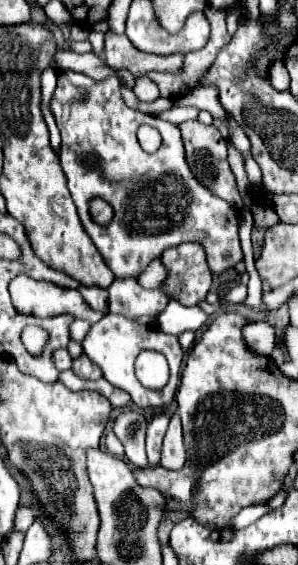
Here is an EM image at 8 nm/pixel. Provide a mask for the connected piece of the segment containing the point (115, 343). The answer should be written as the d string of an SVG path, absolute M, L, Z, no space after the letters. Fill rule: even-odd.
M108 314L100 322L90 326L86 338L82 340L82 348L84 348L84 354L102 370L102 376L110 384L126 390L132 396L134 406L144 410L144 408L162 408L172 402L174 392L180 382L180 366L182 366L182 356L184 356L184 352L180 352L180 344L176 336L164 336L162 332L156 332L152 326L142 326L124 316ZM146 348L162 352L170 364L170 382L162 390L148 390L134 376L134 360L140 354L140 350L146 350Z

